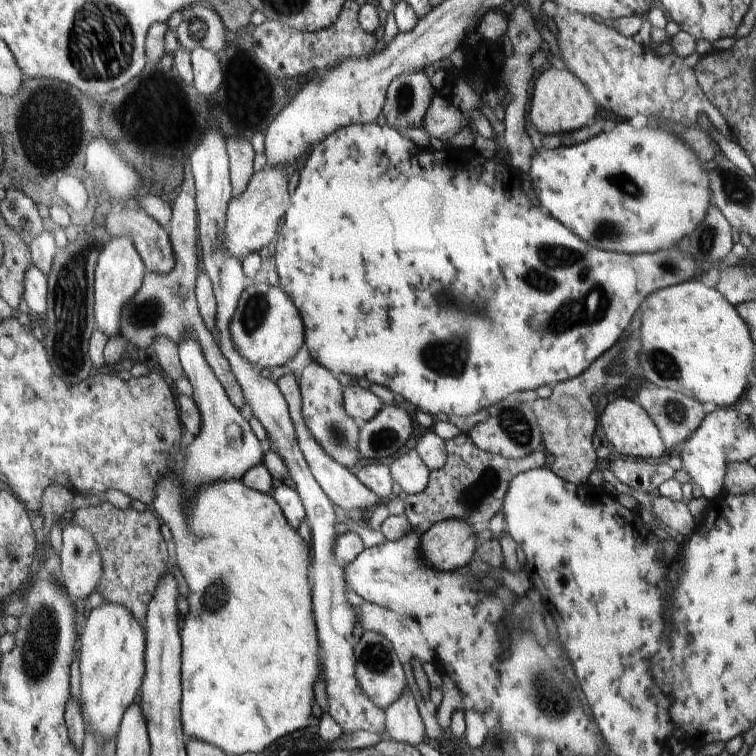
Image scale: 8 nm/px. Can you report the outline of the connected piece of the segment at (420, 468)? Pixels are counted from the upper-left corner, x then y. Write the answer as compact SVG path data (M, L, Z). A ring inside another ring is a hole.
M413 448L389 466L392 481L402 495L419 494L426 490L430 480L430 468Z

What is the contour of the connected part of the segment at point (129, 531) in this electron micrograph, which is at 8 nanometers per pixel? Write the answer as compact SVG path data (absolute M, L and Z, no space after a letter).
M104 498L97 505L88 505L74 511L70 524L82 526L96 542L102 558L102 580L96 591L104 603L124 606L142 628L146 628L146 612L154 596L154 588L169 565L168 548L160 532L162 522L150 509L138 512L134 508L119 510Z

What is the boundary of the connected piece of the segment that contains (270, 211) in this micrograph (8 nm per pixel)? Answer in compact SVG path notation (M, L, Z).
M264 166L256 172L248 188L238 196L232 198L226 214L226 228L224 228L224 246L226 252L234 258L243 258L252 252L259 252L274 240L278 232L278 222L290 207L291 197L288 192L290 168L281 166Z

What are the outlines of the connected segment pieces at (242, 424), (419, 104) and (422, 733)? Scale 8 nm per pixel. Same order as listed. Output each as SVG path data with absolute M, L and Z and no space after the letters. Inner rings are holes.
M186 338L177 345L177 348L181 368L194 389L191 398L200 410L200 432L186 448L186 456L181 462L182 510L186 510L192 506L196 494L204 484L212 484L228 478L241 480L248 470L263 464L262 458L268 443L258 439L250 423L242 417L236 406L230 402L230 398L226 396L222 384L202 354L202 344L198 344L196 338L194 340ZM236 439L240 444L234 444Z
M422 70L394 78L387 89L382 116L388 126L406 135L407 128L421 128L435 96L435 88Z
M406 686L400 698L383 712L385 736L416 748L427 740L427 729L414 698L414 689Z

